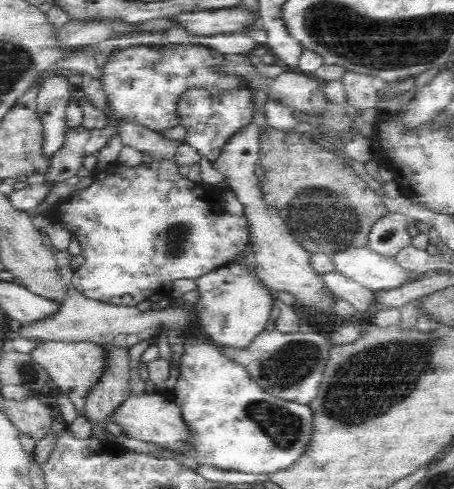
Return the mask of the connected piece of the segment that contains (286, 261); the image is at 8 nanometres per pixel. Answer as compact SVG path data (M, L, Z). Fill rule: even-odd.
M247 121L236 128L227 142L222 145L219 156L211 163L211 168L218 171L218 175L224 176L227 189L234 192L236 200L244 206L243 220L246 220L249 231L249 247L253 250L254 274L264 288L271 293L286 291L290 293L298 305L310 308L314 314L328 316L332 304L329 298L321 294L321 289L326 288L320 281L320 275L312 271L308 256L310 253L293 237L286 225L282 214L273 204L266 201L261 180L256 177L256 164L259 163L261 152L260 127Z

